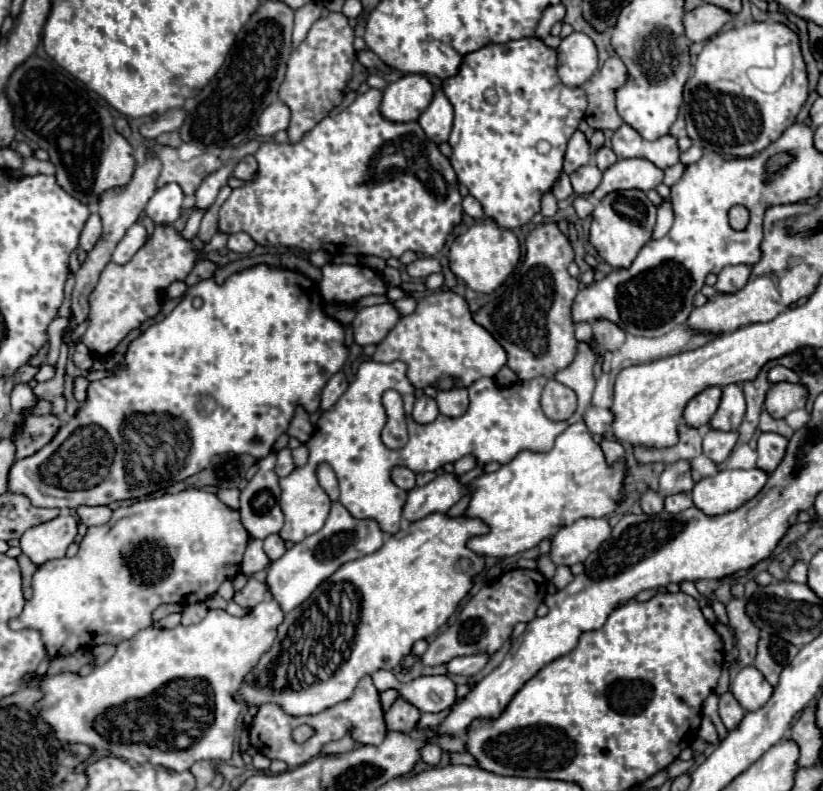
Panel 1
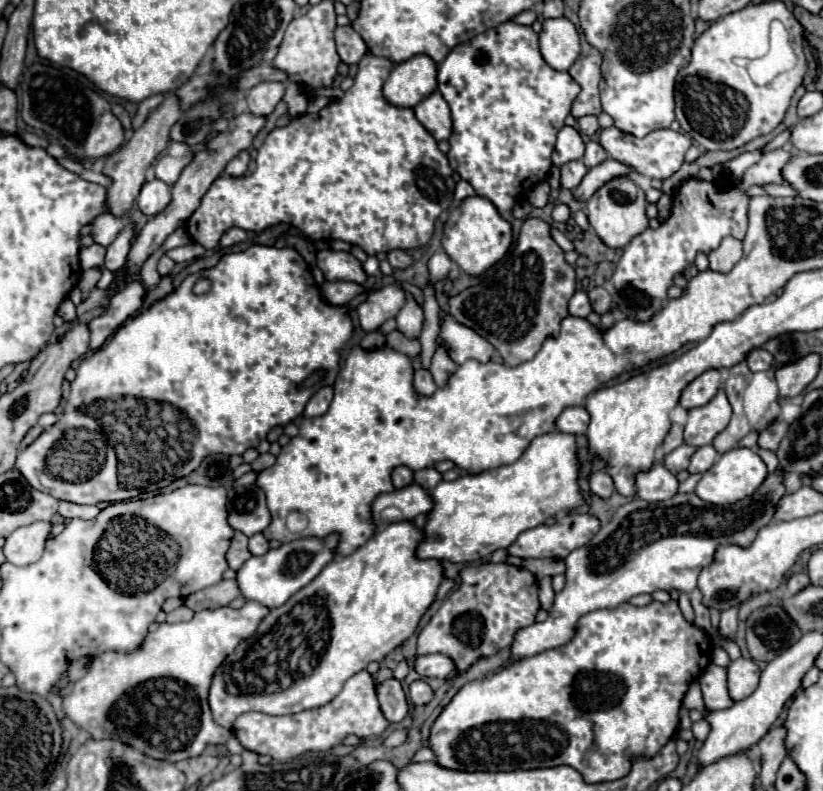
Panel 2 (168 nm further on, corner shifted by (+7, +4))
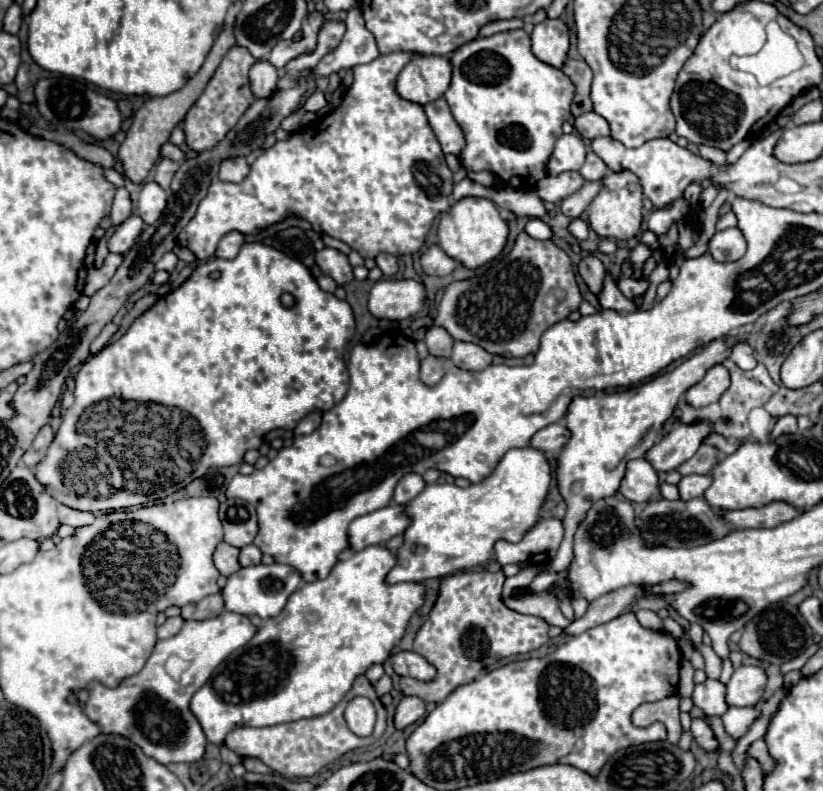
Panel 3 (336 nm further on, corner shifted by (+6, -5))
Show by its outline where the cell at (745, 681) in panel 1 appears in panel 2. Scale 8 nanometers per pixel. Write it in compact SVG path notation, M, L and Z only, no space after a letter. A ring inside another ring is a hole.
M740 657L732 661L728 667L728 693L732 701L746 699L756 687L760 679L760 667L752 659Z

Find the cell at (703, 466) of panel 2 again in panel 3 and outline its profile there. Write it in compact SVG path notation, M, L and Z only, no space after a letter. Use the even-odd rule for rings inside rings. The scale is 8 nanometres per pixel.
M691 474L683 476L681 482L677 484L681 500L691 500L703 496L703 492L711 486L711 476L709 474Z

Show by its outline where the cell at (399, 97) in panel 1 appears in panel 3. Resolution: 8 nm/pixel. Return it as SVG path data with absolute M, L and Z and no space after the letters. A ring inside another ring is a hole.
M415 56L397 76L397 94L409 102L415 104L429 104L443 96L443 92L449 88L451 82L451 64L449 58L443 56Z

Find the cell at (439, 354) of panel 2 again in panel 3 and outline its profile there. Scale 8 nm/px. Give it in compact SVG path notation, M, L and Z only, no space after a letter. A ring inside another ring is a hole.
M431 328L425 336L425 344L429 348L429 354L445 356L445 360L449 360L453 340L451 340L451 336L447 336L447 332L443 332L443 328Z

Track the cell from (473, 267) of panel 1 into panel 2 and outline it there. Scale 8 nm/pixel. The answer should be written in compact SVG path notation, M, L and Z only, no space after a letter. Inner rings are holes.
M474 195L470 199L464 199L444 223L442 247L450 255L450 259L456 261L458 267L468 275L480 275L486 269L490 269L496 261L504 257L510 245L512 245L510 223L498 213L498 209L486 197Z

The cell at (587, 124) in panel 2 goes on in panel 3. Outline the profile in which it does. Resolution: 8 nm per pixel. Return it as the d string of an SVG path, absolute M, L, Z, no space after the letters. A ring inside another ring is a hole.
M587 112L575 118L575 130L581 134L583 140L593 140L599 136L609 136L609 124L595 112Z

